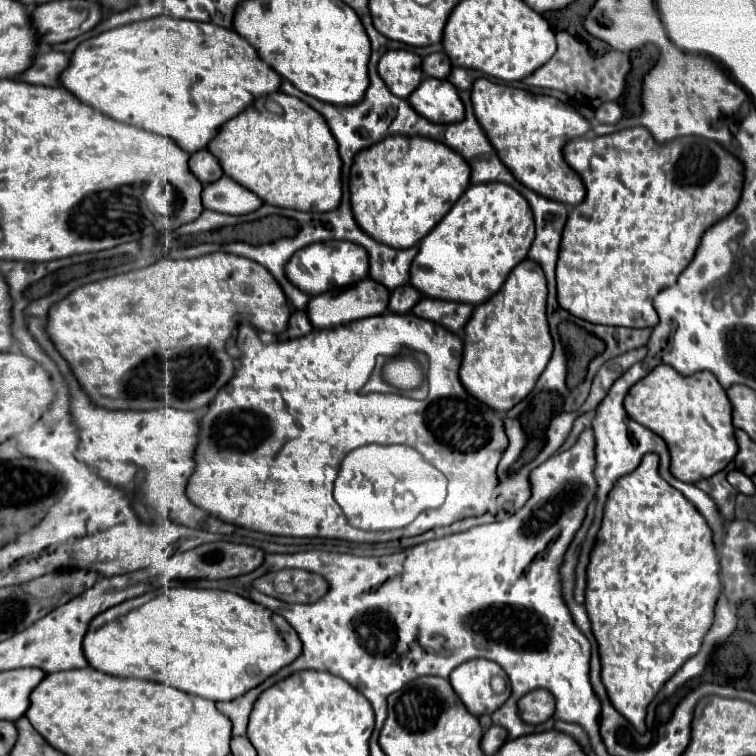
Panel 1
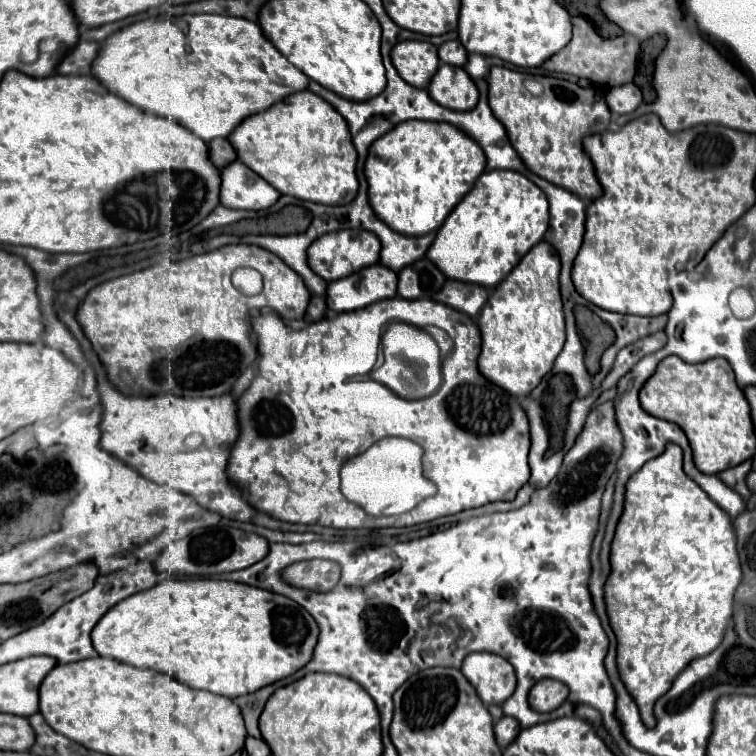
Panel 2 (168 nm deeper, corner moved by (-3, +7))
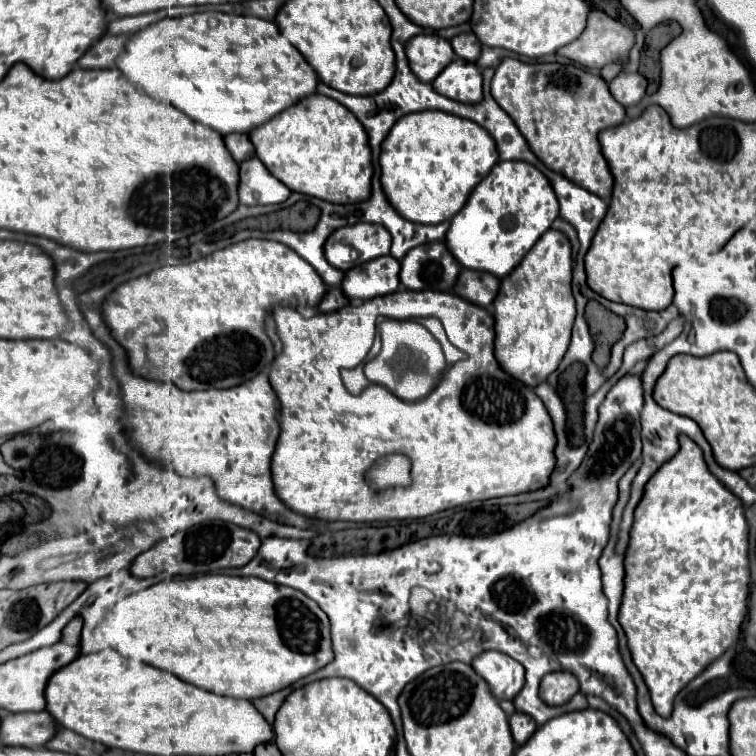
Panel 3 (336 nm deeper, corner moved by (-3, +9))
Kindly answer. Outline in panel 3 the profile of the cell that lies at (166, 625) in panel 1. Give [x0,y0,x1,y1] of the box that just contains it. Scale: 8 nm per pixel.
[101,574,333,698]

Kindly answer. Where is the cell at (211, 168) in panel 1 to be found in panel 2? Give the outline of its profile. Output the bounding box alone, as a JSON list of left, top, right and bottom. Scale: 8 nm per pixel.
[209,138,237,170]

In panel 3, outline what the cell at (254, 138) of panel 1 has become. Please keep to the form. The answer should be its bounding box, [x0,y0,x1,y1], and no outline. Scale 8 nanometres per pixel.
[249,94,373,202]

